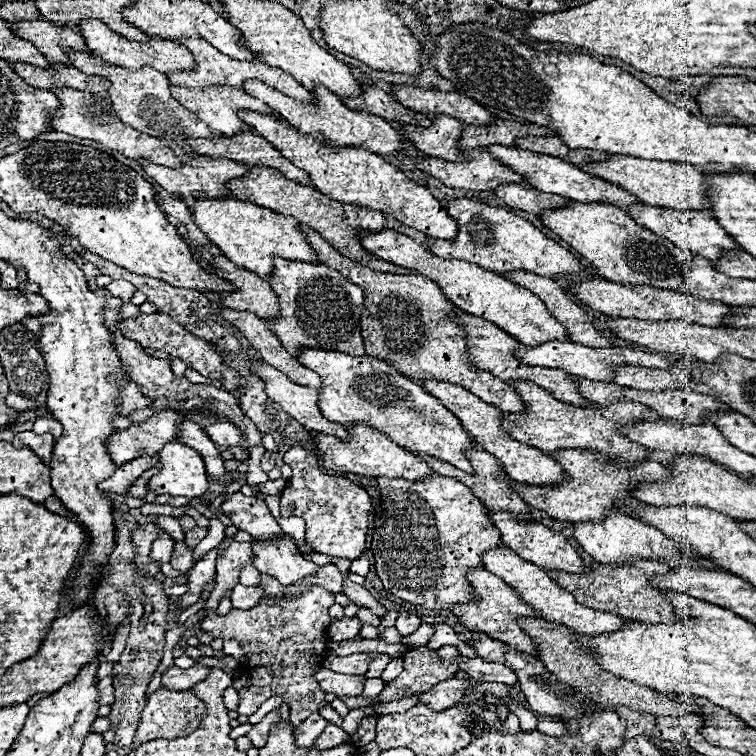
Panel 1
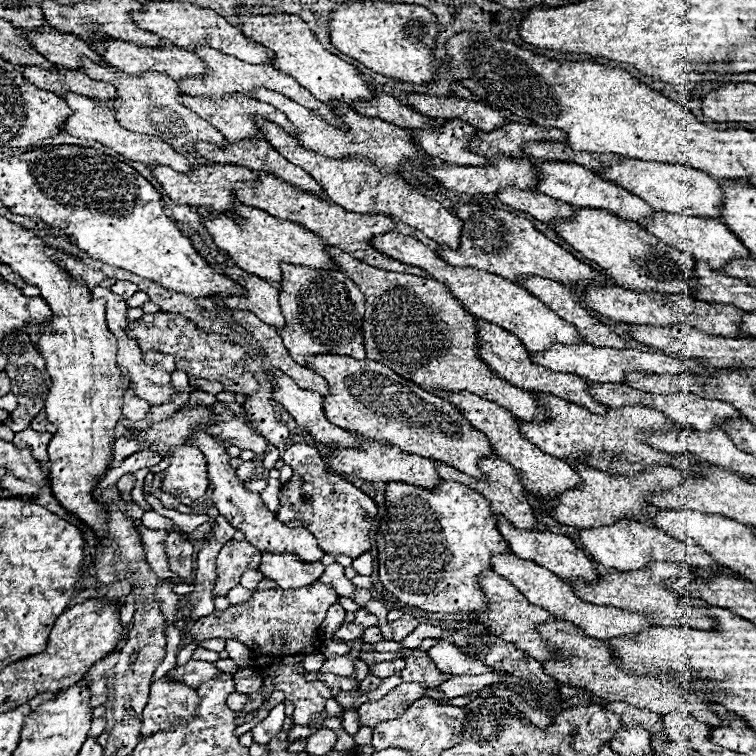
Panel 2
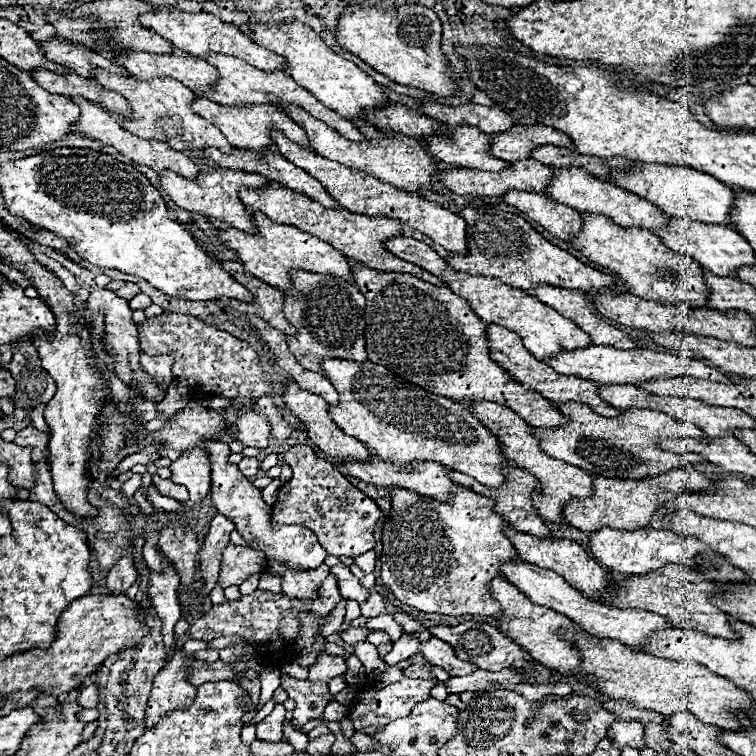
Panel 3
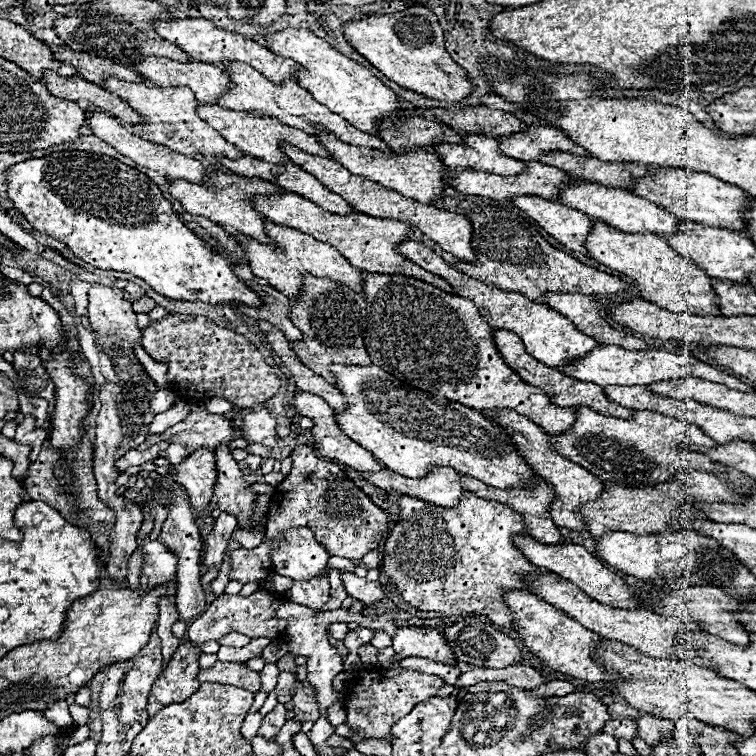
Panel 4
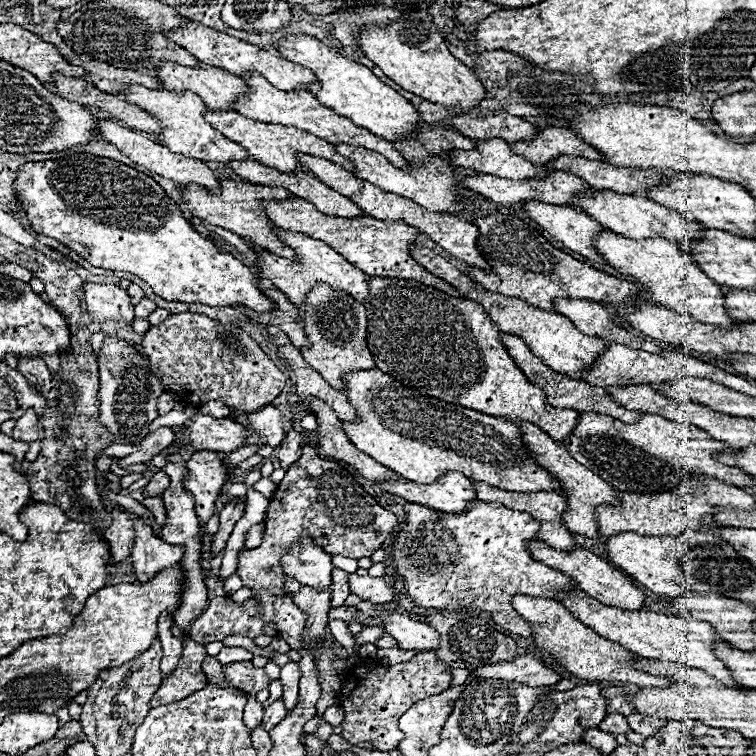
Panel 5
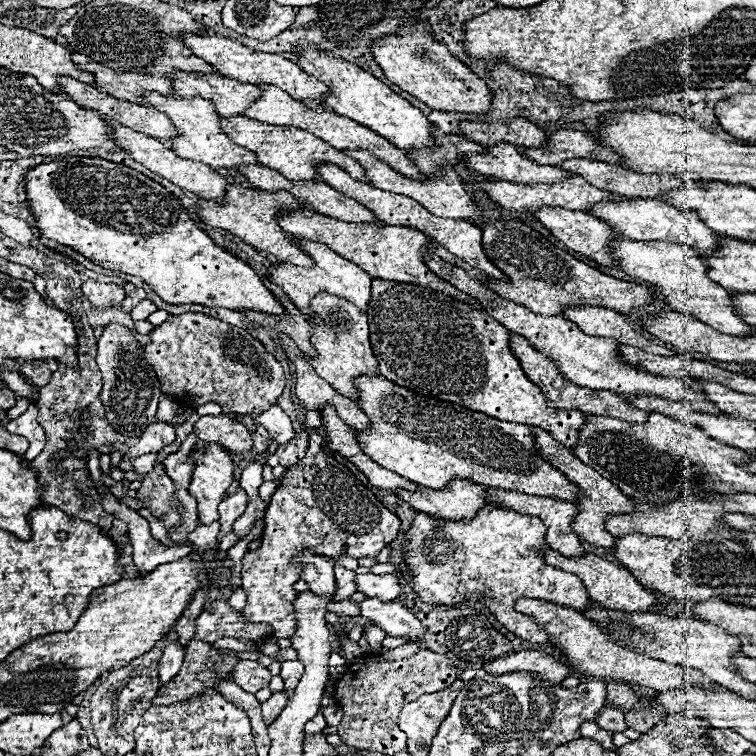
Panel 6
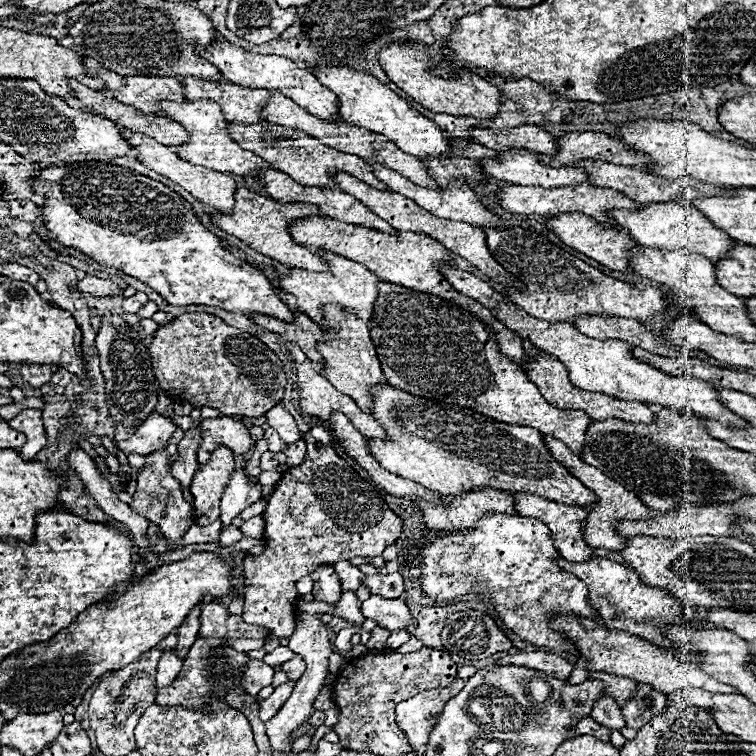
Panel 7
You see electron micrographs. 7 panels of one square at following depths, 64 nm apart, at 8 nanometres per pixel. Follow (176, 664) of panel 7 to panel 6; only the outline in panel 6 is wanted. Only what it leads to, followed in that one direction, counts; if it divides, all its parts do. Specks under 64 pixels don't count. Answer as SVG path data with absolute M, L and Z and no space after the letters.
M168 636L164 638L164 654L160 658L160 682L170 682L184 660L184 646L180 646L180 642L172 642Z

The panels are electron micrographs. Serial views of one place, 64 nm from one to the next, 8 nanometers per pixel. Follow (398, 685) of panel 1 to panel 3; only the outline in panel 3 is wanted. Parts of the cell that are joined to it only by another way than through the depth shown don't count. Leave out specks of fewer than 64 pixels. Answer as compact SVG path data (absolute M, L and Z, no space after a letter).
M414 654L410 660L410 666L406 670L402 670L404 676L412 676L412 678L436 678L432 672L432 664L426 662L426 658L422 654Z

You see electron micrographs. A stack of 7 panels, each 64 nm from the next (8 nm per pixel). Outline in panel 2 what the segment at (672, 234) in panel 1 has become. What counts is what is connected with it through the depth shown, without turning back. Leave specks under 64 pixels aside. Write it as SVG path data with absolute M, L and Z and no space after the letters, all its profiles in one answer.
M656 210L644 222L640 222L650 234L660 238L672 248L692 252L698 260L710 264L712 270L722 272L722 266L732 258L746 258L750 252L740 244L740 240L722 224L722 222L708 222L708 218L684 218L684 214L668 214L664 210Z

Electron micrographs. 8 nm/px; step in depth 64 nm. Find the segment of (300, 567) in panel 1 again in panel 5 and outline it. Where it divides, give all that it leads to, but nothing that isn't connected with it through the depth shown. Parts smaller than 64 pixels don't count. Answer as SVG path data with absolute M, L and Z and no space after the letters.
M302 586L298 592L292 592L292 602L308 614L304 638L326 638L326 614L330 610L330 590L316 590Z

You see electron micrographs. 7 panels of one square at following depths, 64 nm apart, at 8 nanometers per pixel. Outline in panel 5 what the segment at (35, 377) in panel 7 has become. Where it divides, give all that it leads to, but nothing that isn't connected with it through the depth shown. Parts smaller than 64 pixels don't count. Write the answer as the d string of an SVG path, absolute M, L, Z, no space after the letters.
M32 356L32 358L18 358L18 372L22 372L22 376L28 380L28 384L38 392L38 394L46 394L52 388L52 374L48 372L46 364L42 358Z

